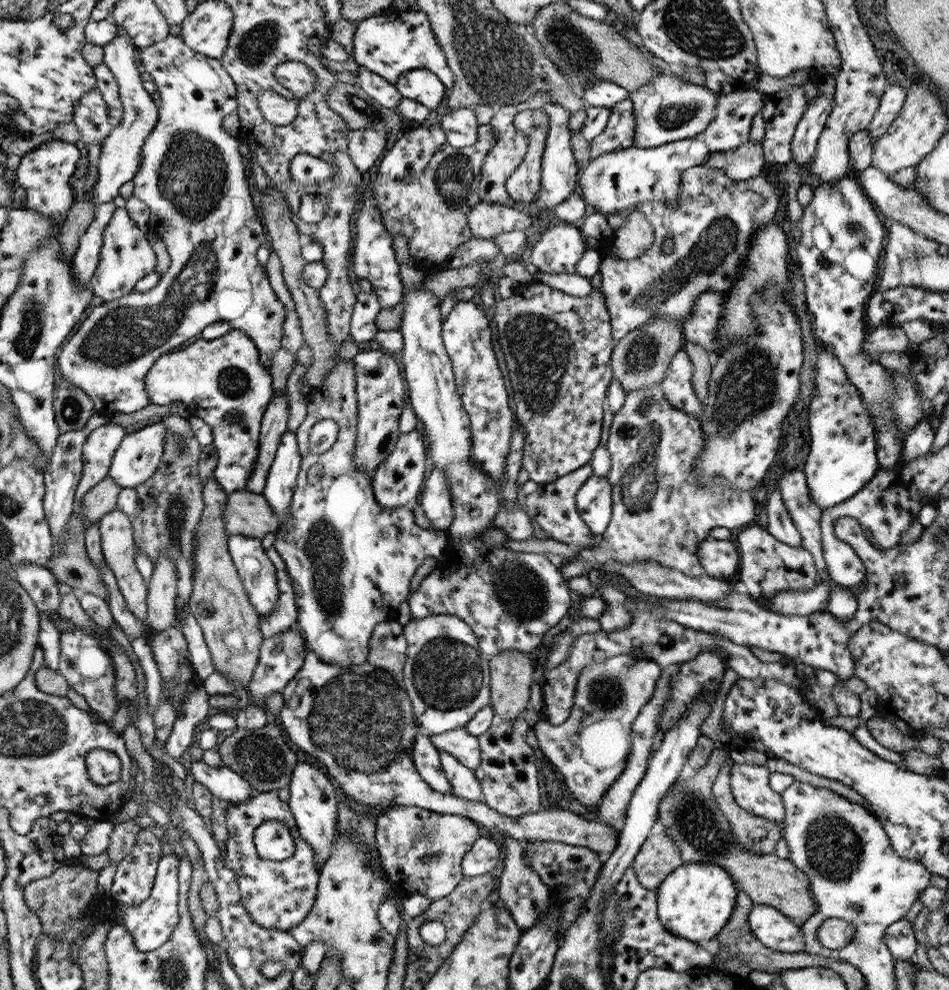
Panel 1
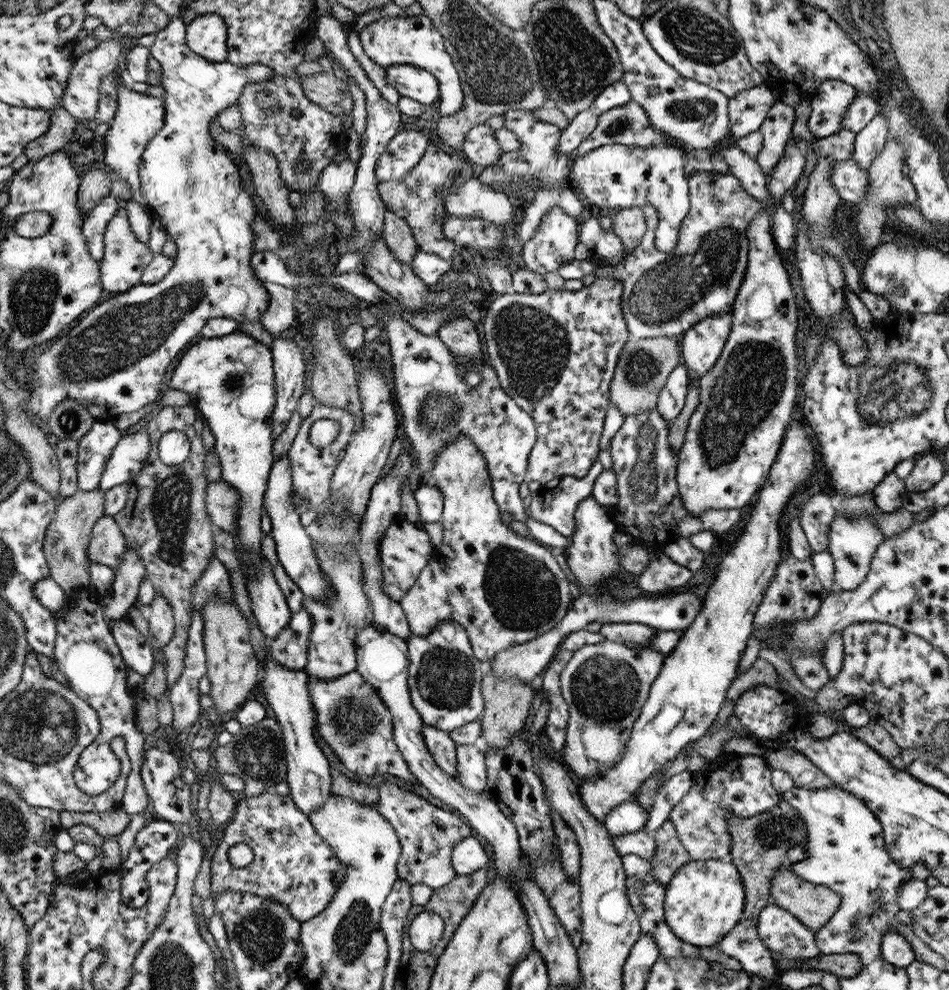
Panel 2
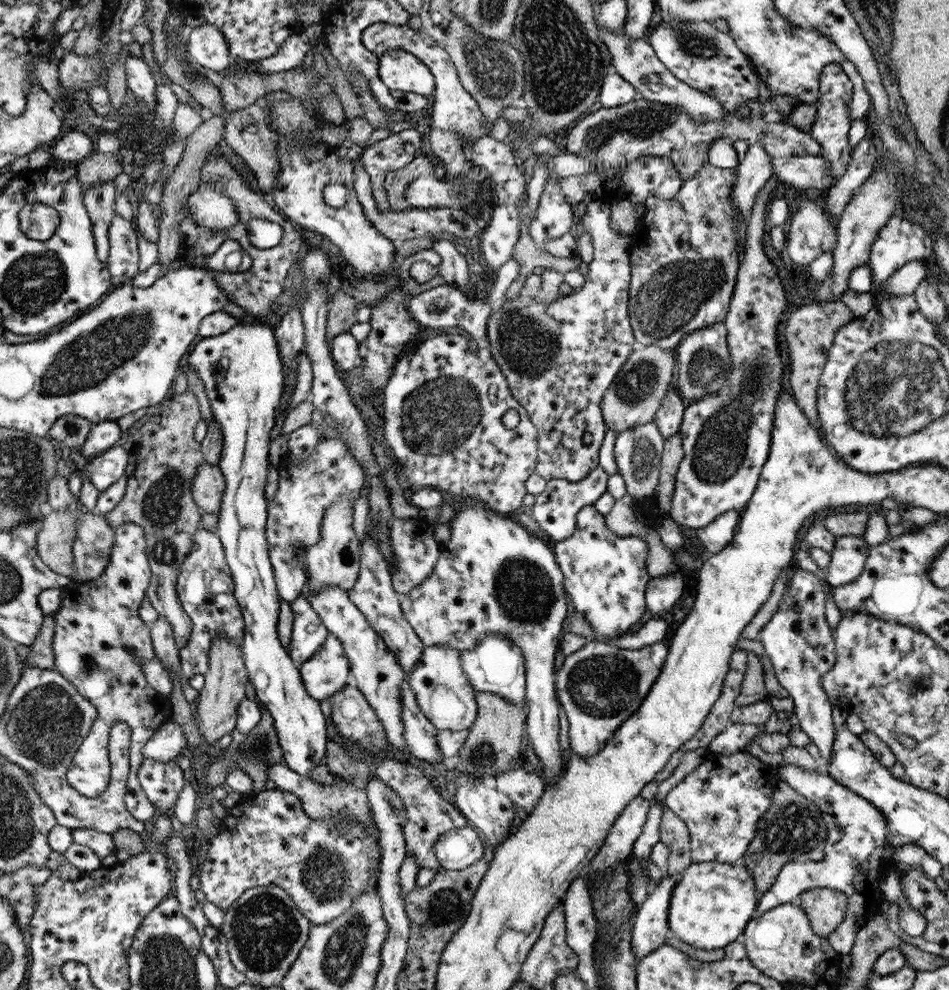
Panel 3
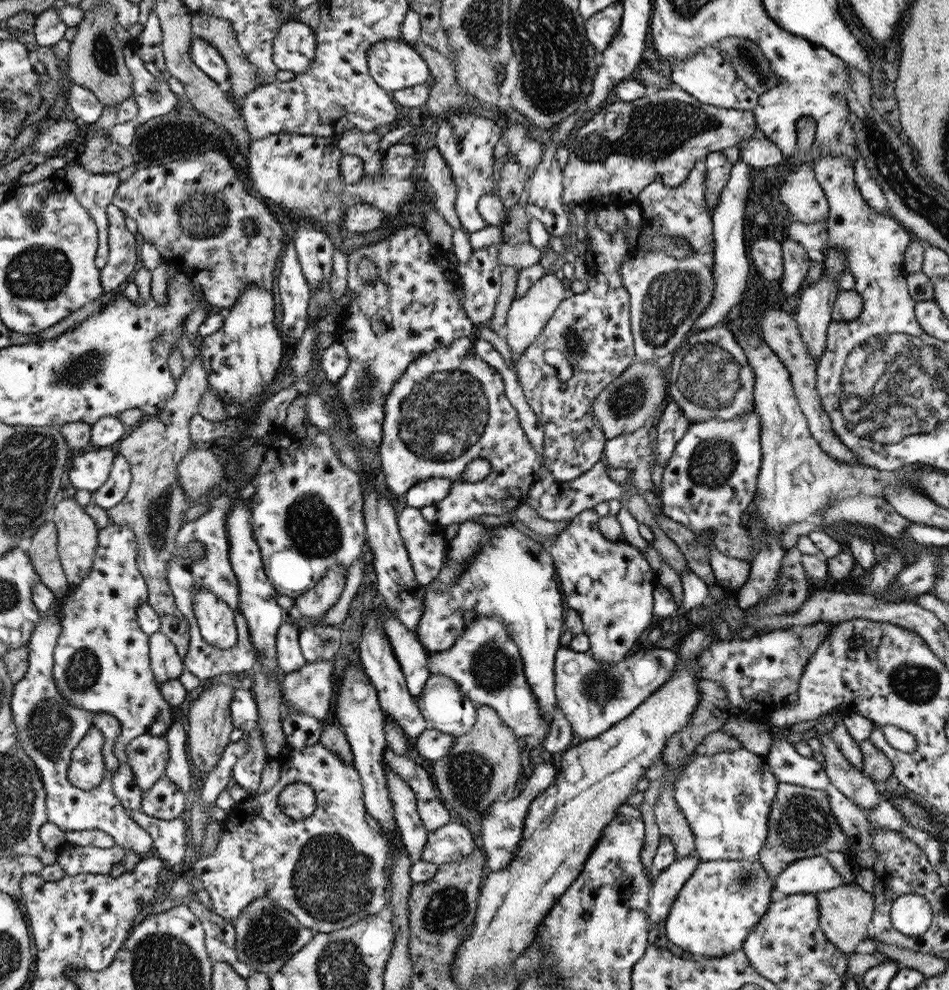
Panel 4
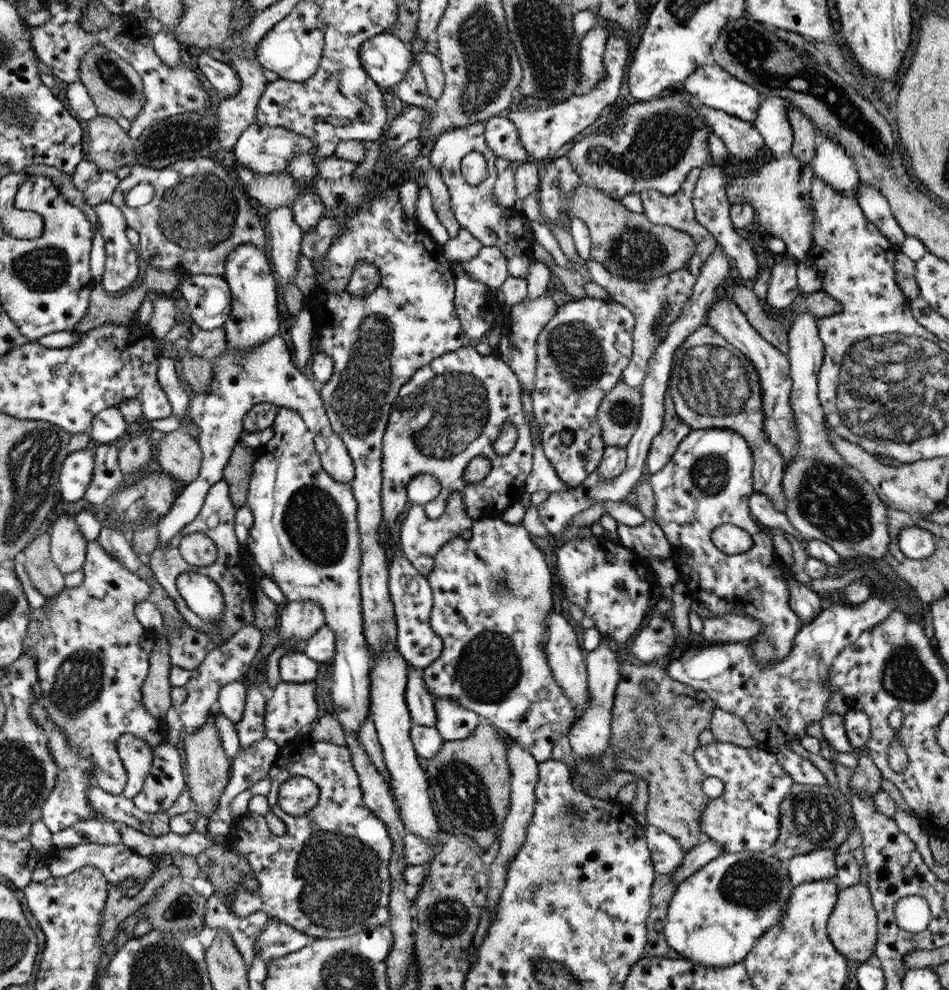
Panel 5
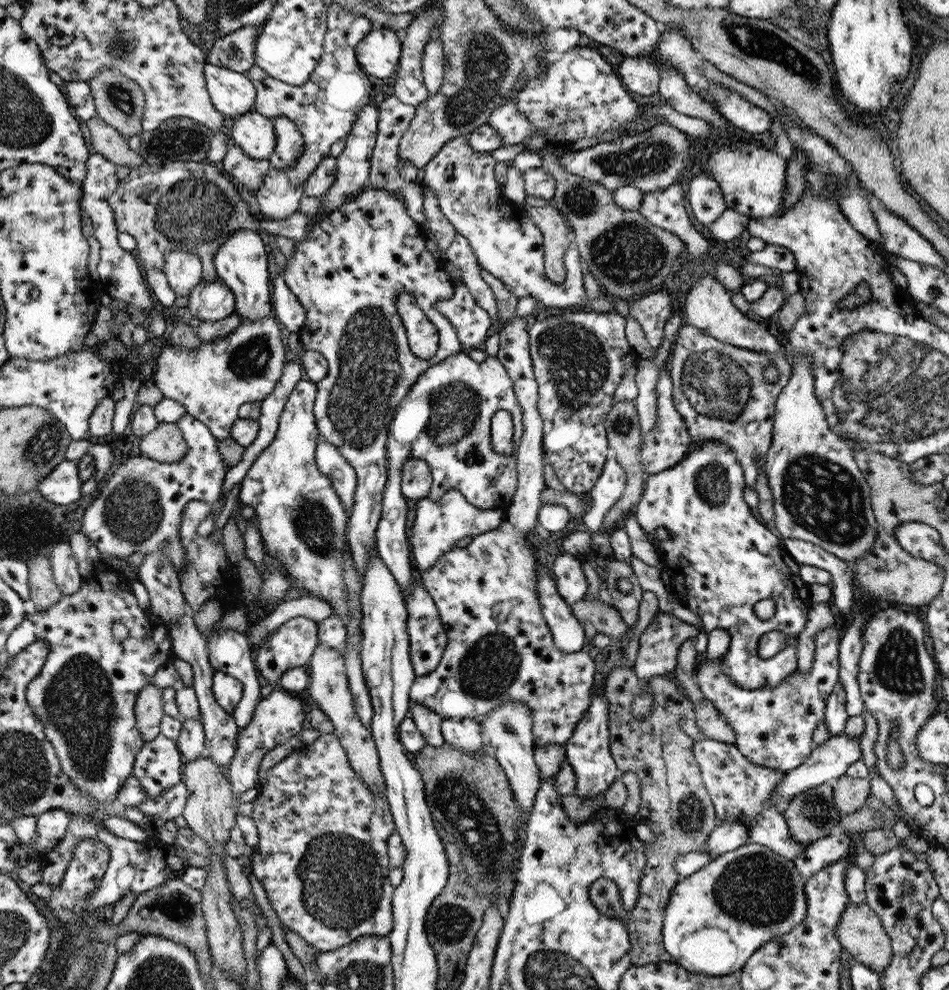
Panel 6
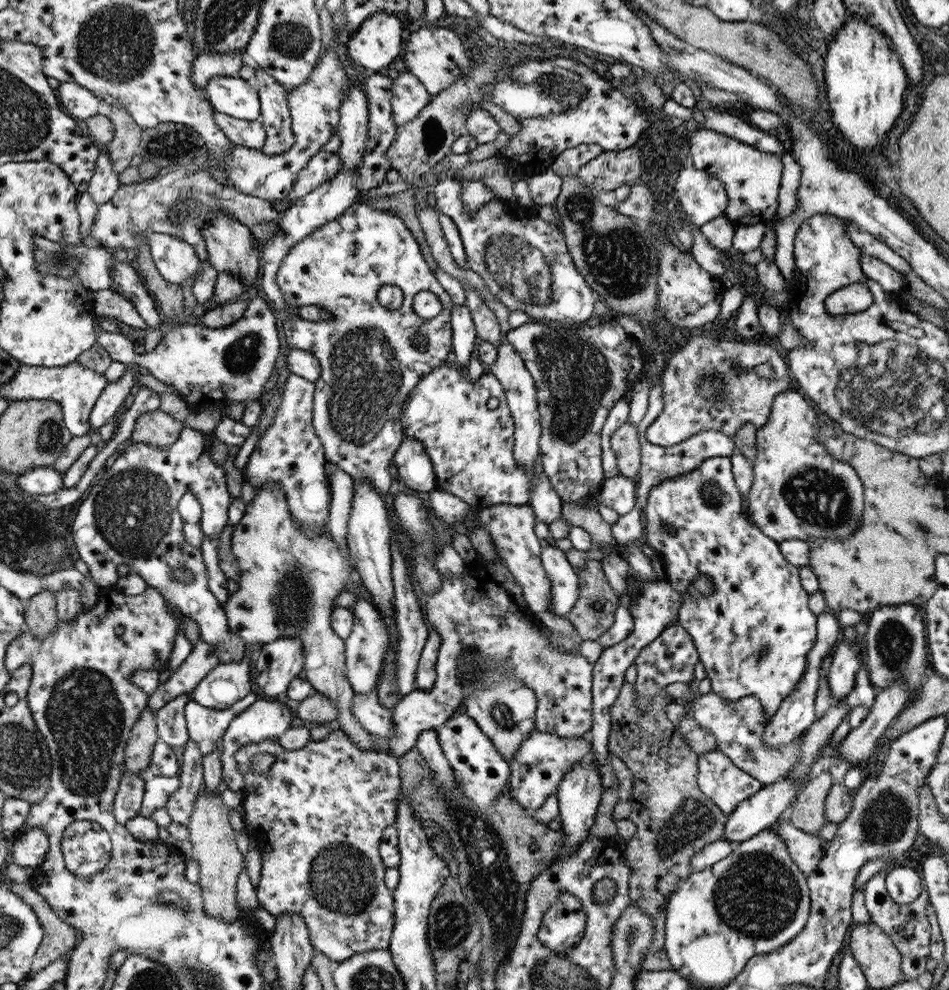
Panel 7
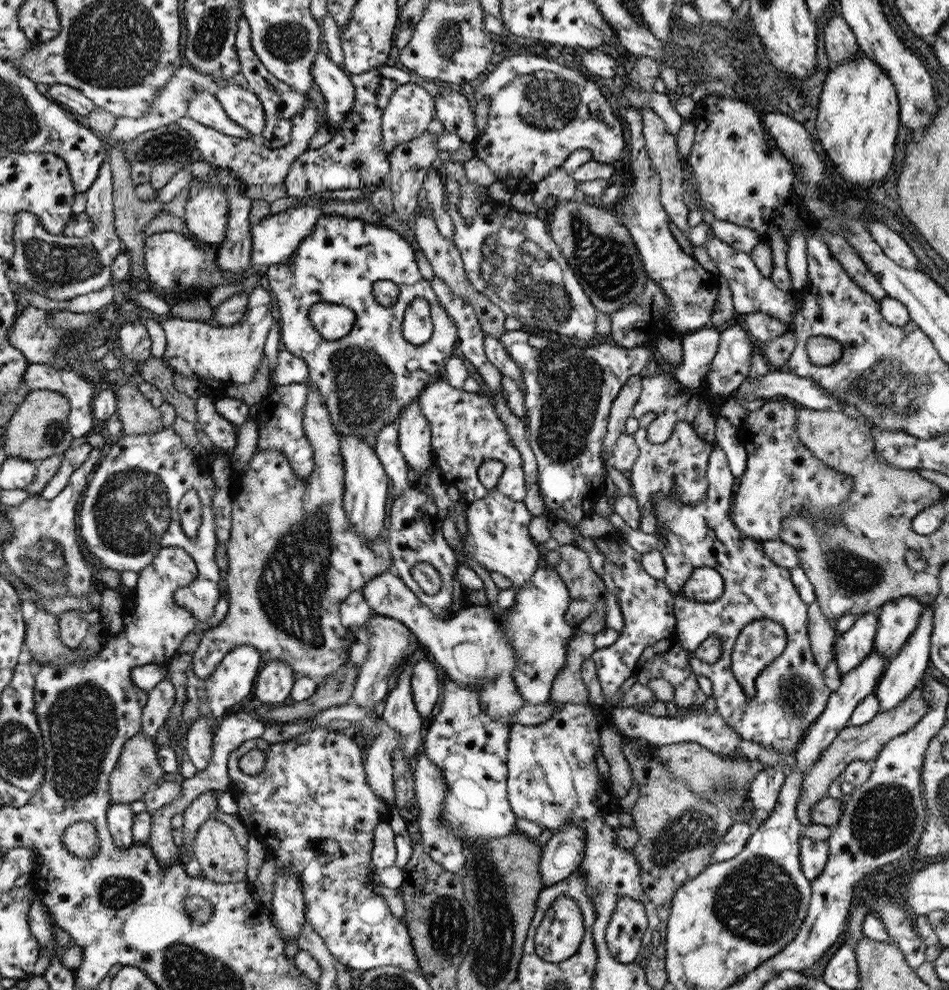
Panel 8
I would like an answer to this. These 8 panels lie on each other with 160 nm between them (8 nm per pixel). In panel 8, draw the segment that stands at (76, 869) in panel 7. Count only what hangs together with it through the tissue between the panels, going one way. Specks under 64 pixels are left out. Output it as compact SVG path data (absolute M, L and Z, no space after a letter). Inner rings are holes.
M75 822L63 834L63 847L78 859L92 859L98 852L99 834L97 828L89 822Z

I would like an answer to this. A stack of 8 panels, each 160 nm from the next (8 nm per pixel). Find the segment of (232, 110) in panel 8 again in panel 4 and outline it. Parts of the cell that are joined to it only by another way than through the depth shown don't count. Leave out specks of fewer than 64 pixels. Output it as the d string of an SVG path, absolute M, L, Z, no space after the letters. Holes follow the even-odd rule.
M194 38L191 42L191 54L194 57L195 65L200 67L200 70L211 75L221 86L226 85L229 80L229 72L218 49L203 38Z

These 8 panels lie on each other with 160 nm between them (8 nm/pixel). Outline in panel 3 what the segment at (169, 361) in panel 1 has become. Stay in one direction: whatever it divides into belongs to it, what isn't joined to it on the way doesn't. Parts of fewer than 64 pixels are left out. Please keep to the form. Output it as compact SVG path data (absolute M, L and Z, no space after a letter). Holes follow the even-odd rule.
M255 320L250 324L235 323L233 327L216 336L203 337L186 356L184 366L196 371L198 379L205 386L205 393L209 400L213 418L223 429L223 452L219 461L219 469L226 479L226 491L223 502L220 503L218 527L215 533L220 537L226 562L228 563L233 583L234 596L242 611L245 629L243 642L245 665L250 674L250 682L255 688L258 701L270 712L278 734L279 746L283 751L283 763L300 777L308 779L310 773L320 765L326 751L326 718L320 712L318 699L314 700L303 681L301 670L291 658L289 650L279 638L279 591L275 582L275 573L270 559L270 546L267 536L264 536L266 524L266 508L268 502L264 498L264 484L268 476L268 446L270 446L270 432L276 424L276 408L282 400L284 390L284 364L280 359L278 342L272 329L262 322Z

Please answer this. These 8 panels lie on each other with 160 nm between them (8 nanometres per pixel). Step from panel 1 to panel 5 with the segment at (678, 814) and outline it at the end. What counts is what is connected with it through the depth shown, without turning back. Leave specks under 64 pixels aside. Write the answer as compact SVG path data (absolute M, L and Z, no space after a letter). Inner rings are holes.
M860 866L860 882L838 891L837 901L827 922L827 935L836 950L847 959L860 962L874 962L875 944L878 938L877 912L873 907L871 892L868 888L868 868Z

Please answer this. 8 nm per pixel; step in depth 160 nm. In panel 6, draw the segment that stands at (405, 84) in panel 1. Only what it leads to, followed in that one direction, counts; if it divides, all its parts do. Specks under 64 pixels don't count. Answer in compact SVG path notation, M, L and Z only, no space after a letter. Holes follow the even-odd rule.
M387 27L373 28L356 46L360 66L376 78L390 78L397 71L401 57L401 34Z

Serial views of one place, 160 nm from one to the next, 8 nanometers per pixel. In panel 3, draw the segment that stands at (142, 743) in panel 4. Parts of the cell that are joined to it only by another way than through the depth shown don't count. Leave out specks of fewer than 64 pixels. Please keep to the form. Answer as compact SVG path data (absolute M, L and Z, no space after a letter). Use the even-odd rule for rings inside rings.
M172 721L160 725L154 737L144 746L144 756L162 762L175 760L188 752L188 742L180 725Z

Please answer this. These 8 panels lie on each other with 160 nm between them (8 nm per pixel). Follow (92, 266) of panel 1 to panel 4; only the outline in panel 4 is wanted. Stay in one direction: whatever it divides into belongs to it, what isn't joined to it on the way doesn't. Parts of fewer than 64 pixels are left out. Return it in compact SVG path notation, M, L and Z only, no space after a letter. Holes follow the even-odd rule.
M77 161L67 166L66 178L72 186L73 193L82 205L90 212L99 234L100 266L106 267L109 258L110 223L107 214L108 205L112 205L115 193L122 183L118 174L94 174L84 169Z

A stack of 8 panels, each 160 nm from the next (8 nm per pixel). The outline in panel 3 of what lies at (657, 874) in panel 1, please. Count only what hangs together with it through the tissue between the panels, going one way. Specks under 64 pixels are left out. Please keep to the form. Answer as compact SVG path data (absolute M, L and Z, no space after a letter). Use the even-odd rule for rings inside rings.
M665 807L659 833L659 842L664 843L669 849L665 872L670 876L680 876L683 870L693 863L688 827L675 812Z

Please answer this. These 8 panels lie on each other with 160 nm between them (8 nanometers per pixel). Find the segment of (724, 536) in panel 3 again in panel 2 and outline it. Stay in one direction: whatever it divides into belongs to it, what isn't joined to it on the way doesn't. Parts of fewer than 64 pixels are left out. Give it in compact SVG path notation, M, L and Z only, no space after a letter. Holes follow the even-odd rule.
M657 408L642 411L635 415L628 415L622 426L616 431L616 434L610 441L610 454L612 457L612 466L617 476L618 504L610 510L612 520L617 529L622 533L629 534L638 546L645 549L649 554L649 563L647 567L637 576L638 586L649 596L662 596L662 590L669 590L686 586L690 581L693 571L689 571L685 566L680 566L671 556L665 553L667 544L678 537L698 534L702 531L710 531L715 534L730 530L732 526L743 524L740 509L726 510L706 510L706 512L694 516L688 513L688 510L682 506L682 499L677 485L676 473L679 455L670 446L668 442L671 423L665 421Z

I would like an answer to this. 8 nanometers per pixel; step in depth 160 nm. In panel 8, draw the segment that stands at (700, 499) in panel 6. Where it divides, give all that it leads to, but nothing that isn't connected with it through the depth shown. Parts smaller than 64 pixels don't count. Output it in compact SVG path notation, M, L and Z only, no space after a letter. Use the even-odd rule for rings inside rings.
M718 445L710 453L705 475L708 486L702 502L694 506L682 504L676 497L660 493L654 504L656 518L661 524L658 532L662 540L660 551L667 568L663 581L675 596L673 637L691 654L694 674L706 676L712 682L716 711L726 724L738 731L738 736L744 741L760 742L760 746L792 758L800 740L824 712L832 692L826 686L811 649L807 617L809 605L800 598L792 584L791 572L772 562L763 543L743 535L731 519L730 510L738 479L731 473L727 456ZM702 567L713 568L723 578L723 593L714 602L700 602L681 595L693 570ZM762 619L782 625L787 645L782 654L758 674L754 690L749 693L734 676L731 654L743 626ZM713 634L721 640L722 654L714 664L708 664L694 656L694 651Z

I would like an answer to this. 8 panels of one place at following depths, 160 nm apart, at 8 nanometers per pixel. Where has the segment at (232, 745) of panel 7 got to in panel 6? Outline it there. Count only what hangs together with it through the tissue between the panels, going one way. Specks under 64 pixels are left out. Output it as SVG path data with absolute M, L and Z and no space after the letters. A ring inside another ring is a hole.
M276 687L270 695L262 698L260 703L256 705L252 721L248 723L248 726L244 726L244 729L238 730L236 753L226 767L228 769L228 780L232 782L236 796L258 786L260 780L258 768L260 768L260 761L266 752L284 744L286 740L298 736L298 732L302 730L302 724L306 720L302 706L304 704L302 704L300 698L290 696L286 692L280 692L280 687Z

